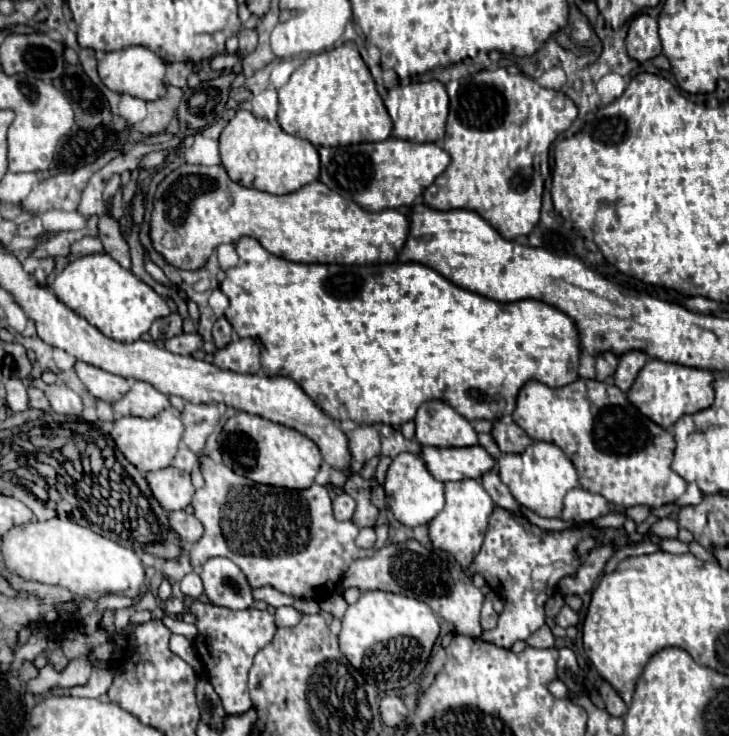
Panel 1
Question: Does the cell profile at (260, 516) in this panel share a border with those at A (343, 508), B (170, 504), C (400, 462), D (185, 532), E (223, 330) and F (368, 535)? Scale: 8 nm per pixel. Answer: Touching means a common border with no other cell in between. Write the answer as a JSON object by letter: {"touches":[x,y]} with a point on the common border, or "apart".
{"A":{"touches":[333,513]},"B":{"touches":[192,498]},"C":"apart","D":{"touches":[202,528]},"E":"apart","F":{"touches":[357,544]}}

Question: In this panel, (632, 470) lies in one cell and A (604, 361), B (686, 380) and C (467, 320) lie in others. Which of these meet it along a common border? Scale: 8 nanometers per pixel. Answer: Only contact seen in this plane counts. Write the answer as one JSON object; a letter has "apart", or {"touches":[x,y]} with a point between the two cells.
{"A":{"touches":[603,380]},"B":{"touches":[644,414]},"C":{"touches":[543,384]}}

